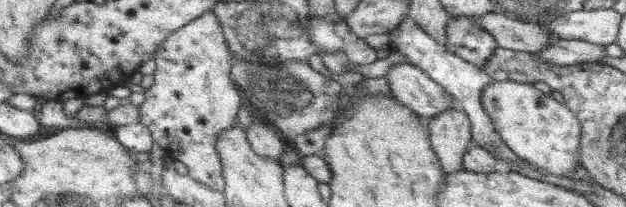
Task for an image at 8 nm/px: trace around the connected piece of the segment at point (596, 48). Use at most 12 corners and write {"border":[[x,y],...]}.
{"border":[[553,39],[538,58],[560,66],[596,62],[604,46]]}

